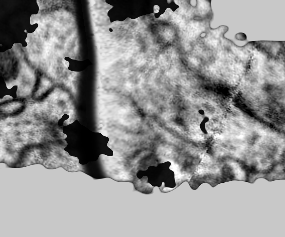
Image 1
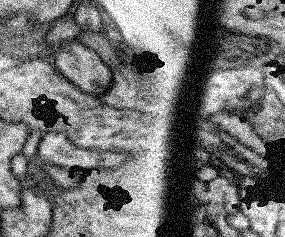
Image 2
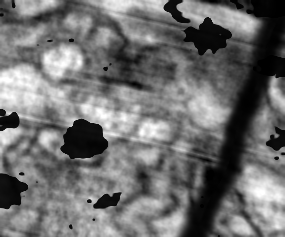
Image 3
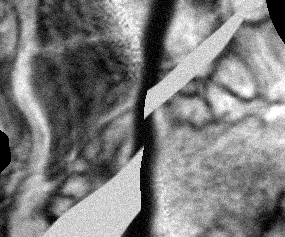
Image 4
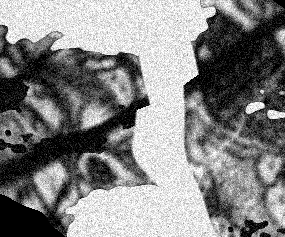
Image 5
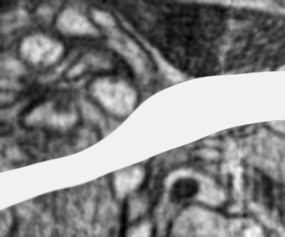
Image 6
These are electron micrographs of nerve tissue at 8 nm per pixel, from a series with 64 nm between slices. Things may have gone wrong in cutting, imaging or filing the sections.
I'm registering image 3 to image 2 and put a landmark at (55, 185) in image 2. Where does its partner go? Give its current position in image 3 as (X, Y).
(47, 181)

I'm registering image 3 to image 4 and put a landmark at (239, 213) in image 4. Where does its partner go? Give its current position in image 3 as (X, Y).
(39, 225)

